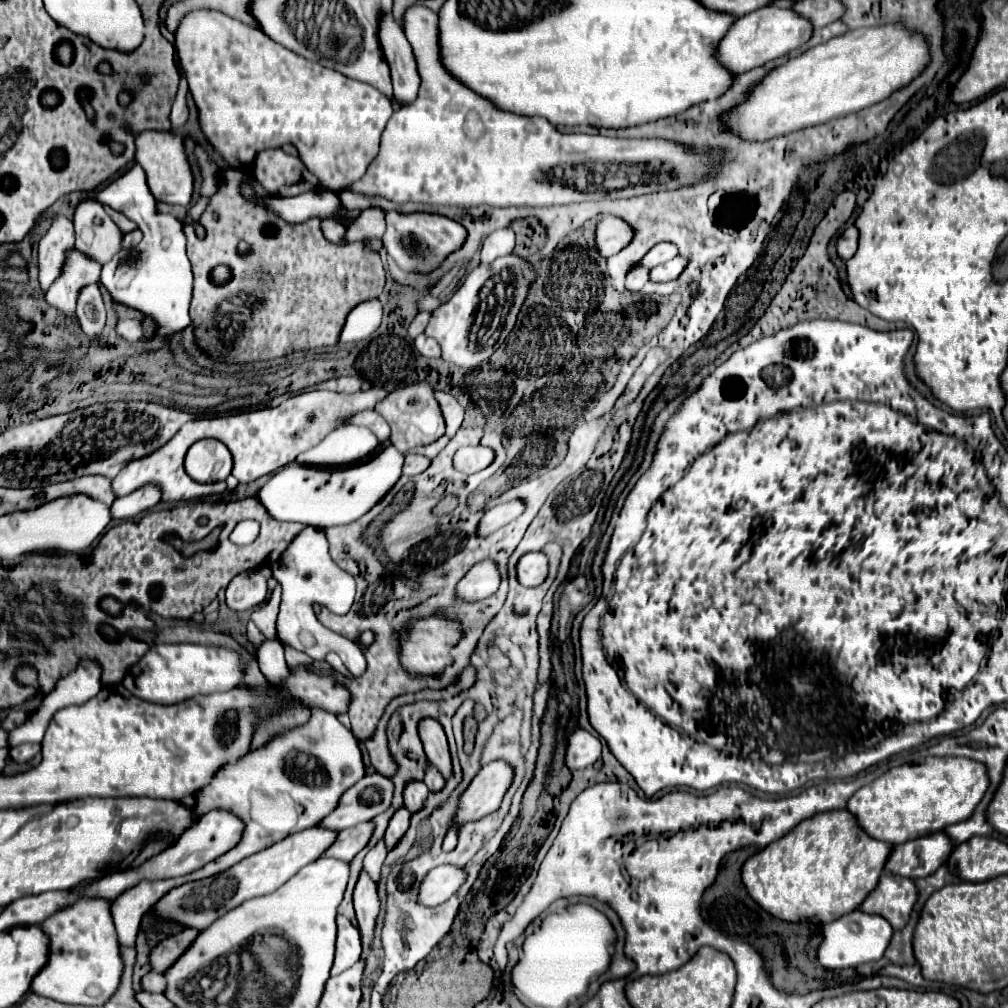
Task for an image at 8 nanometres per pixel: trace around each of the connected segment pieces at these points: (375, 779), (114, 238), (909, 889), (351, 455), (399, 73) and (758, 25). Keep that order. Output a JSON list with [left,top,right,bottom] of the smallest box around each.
[[318,773,392,831],[74,199,122,265],[858,873,918,931],[298,425,380,465],[378,13,420,105],[718,7,812,73]]

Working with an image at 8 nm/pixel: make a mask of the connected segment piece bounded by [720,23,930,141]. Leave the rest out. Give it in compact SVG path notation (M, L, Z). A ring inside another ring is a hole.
M900 23L878 25L870 29L854 29L842 37L830 39L828 43L816 45L804 51L802 55L788 59L784 65L778 65L770 73L766 73L764 79L752 87L752 91L748 93L748 99L724 111L720 115L720 121L728 127L728 131L742 137L744 141L768 141L772 137L788 135L792 131L798 131L810 125L826 123L830 119L856 113L860 109L866 109L874 103L884 101L892 91L908 85L928 65L928 59L930 55L928 55L926 39L920 33L912 33L904 29Z

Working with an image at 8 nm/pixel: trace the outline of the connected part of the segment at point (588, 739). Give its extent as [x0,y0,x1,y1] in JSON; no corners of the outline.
[564,729,602,771]

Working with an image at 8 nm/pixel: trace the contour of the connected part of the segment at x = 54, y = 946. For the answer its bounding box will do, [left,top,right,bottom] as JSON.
[32,895,122,1005]

